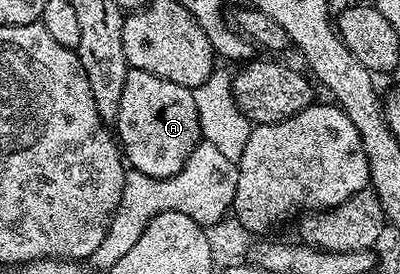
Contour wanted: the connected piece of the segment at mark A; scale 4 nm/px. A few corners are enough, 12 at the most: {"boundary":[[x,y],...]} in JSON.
{"boundary":[[129,69],[114,134],[131,169],[182,172],[202,141],[191,89]]}

